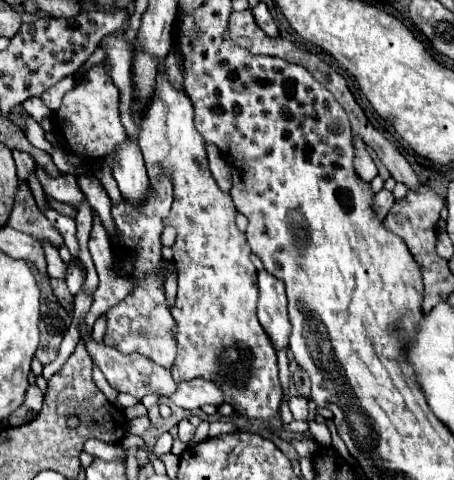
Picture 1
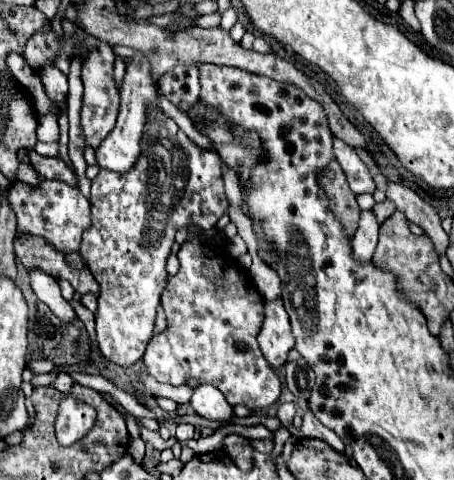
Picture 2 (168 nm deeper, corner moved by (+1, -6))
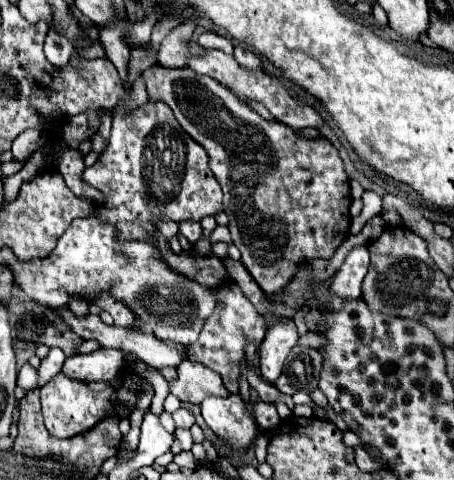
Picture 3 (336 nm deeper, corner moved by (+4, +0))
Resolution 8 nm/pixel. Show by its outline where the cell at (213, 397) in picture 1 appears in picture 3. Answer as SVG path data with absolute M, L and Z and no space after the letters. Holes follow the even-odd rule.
M230 394L228 398L208 396L200 410L208 428L226 448L236 454L244 454L250 448L258 426L240 394Z

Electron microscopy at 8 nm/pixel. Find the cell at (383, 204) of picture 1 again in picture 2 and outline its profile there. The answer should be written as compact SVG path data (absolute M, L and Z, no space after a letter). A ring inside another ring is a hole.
M373 210L361 212L359 228L355 232L355 238L351 240L353 254L365 262L371 260L375 246L377 246L377 236L379 236L379 222L377 222Z

